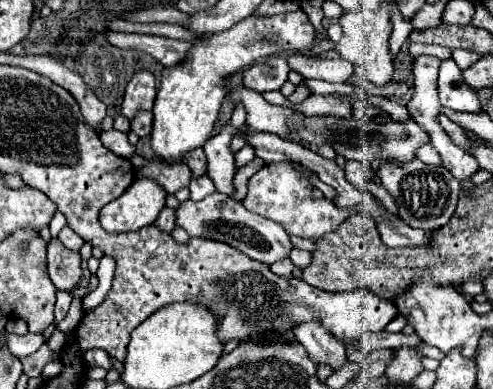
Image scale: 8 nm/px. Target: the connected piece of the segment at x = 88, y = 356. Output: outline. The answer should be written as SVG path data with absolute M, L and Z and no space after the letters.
M91 349L89 353L85 353L85 365L87 367L103 367L103 369L111 369L111 361L109 355L101 349Z

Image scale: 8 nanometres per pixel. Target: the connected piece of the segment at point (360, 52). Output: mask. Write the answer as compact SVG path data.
M381 3L377 13L369 13L367 9L359 9L357 13L343 13L339 19L343 27L343 37L335 45L335 51L341 59L355 65L355 75L363 81L373 83L377 87L385 87L393 81L393 55L389 53L389 37L391 37L391 15L387 3Z

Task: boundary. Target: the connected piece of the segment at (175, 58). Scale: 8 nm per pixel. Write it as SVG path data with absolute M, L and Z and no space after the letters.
M109 31L105 35L107 43L119 49L139 49L143 53L149 53L155 57L161 65L169 67L185 59L191 43L181 39L167 39L167 37L155 37L155 35L131 35L131 33L113 33Z

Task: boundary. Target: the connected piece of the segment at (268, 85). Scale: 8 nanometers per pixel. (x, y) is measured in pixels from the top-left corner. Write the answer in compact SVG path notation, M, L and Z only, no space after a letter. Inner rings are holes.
M269 57L263 59L261 65L253 65L243 73L243 85L265 93L265 91L279 91L281 85L287 81L287 73L289 73L289 65L285 61L285 57Z

